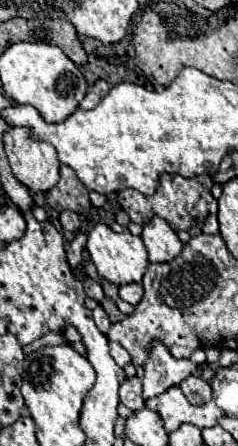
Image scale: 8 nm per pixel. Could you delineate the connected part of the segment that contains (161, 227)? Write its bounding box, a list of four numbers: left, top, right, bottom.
[141,217,183,263]

